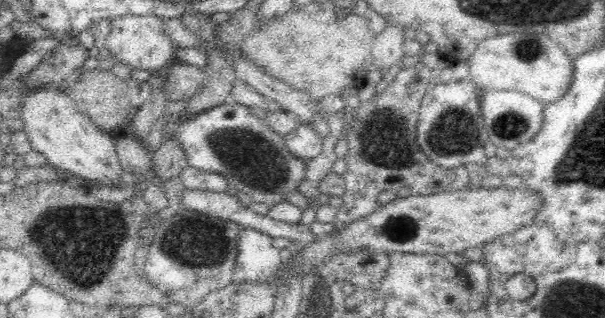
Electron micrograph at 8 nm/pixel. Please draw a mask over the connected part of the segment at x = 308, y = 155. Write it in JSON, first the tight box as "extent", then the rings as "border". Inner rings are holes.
{"extent":[284,123,323,161],"border":[[[299,123],[296,129],[284,135],[290,153],[304,161],[316,157],[323,149],[322,137],[311,128],[311,124]]]}

